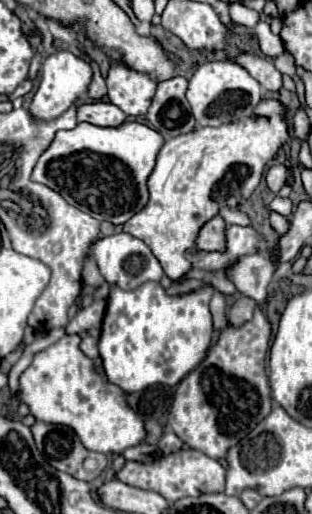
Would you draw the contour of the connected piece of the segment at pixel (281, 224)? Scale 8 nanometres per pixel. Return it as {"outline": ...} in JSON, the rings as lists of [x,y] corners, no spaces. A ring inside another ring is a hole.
{"outline":[[[268,210],[268,216],[270,216],[272,228],[274,228],[278,234],[286,234],[286,232],[288,232],[288,220],[286,220],[284,216],[280,216],[280,214],[272,212],[272,210]]]}

